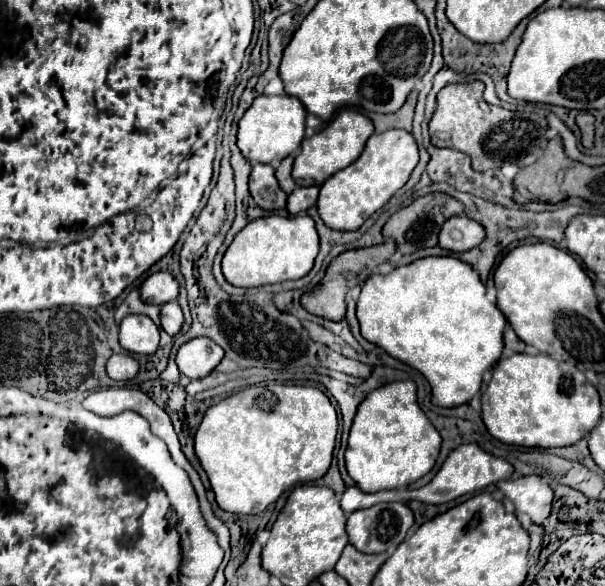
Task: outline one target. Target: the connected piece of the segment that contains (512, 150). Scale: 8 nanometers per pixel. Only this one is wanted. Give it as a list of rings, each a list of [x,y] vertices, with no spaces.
[[[482,81],[446,85],[438,93],[438,105],[430,121],[430,139],[436,147],[448,147],[466,153],[472,159],[472,169],[486,171],[498,169],[502,163],[518,163],[520,157],[528,155],[538,139],[544,139],[548,123],[536,113],[514,113],[504,107],[488,105],[482,99]]]

